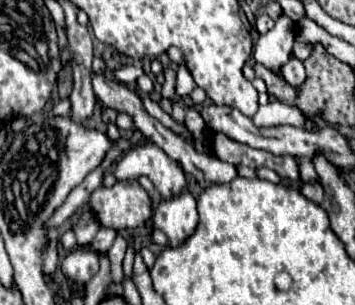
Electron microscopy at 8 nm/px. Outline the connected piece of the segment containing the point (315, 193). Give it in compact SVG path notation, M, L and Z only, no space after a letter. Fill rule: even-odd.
M304 184L301 188L302 194L312 202L320 205L324 200L324 190L318 184Z

